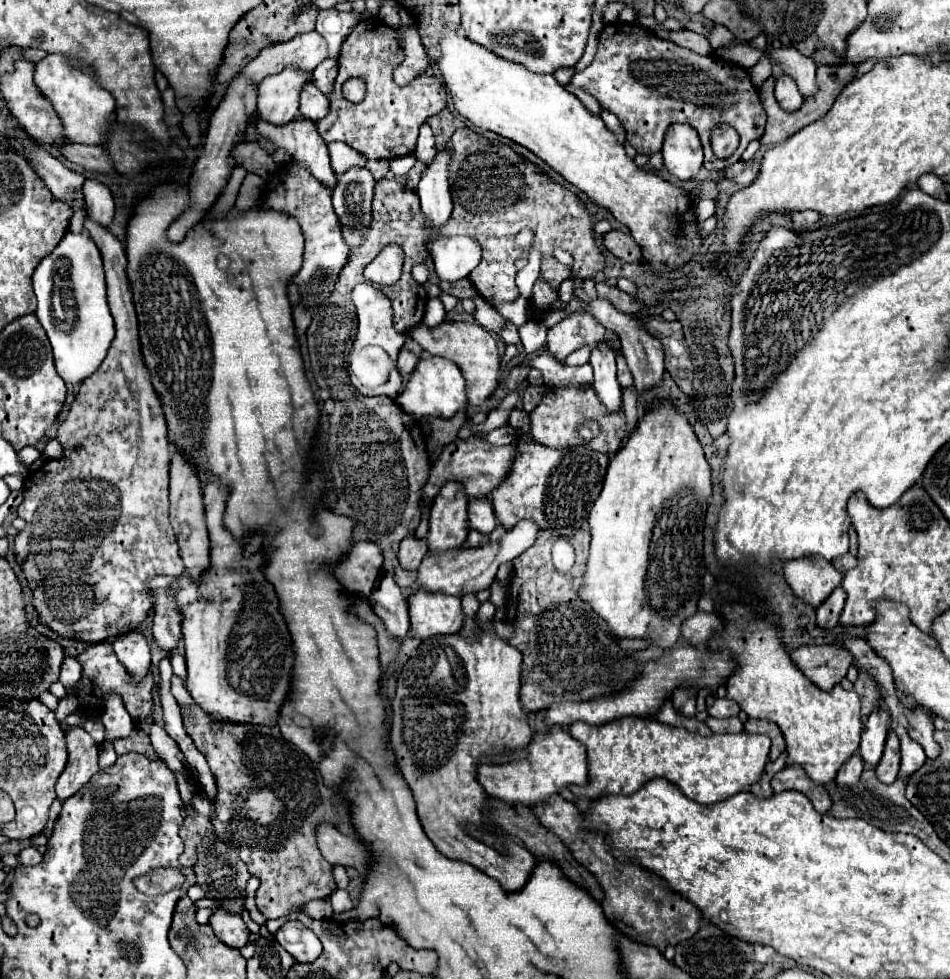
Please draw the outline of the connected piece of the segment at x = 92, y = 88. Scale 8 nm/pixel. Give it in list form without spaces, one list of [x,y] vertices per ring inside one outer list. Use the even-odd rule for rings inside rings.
[[[48,54],[44,60],[36,64],[34,82],[44,98],[48,98],[62,122],[62,134],[70,142],[78,144],[102,144],[106,138],[106,124],[110,114],[114,112],[114,98],[108,90],[104,90],[94,76],[86,74],[80,68],[72,68],[66,56]]]

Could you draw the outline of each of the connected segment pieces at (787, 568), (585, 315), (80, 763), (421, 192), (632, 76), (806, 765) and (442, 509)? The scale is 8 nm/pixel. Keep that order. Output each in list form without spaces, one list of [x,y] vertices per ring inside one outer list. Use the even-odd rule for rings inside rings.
[[[794,558],[784,562],[784,576],[794,594],[814,608],[842,582],[842,574],[830,562],[822,562],[822,558]]]
[[[580,310],[568,314],[562,322],[554,324],[548,330],[546,346],[552,352],[552,356],[558,362],[562,362],[568,354],[582,346],[592,348],[600,342],[606,342],[604,334],[606,334],[604,326],[600,326],[598,320],[588,310]]]
[[[80,726],[66,730],[68,744],[68,766],[56,782],[56,798],[64,802],[74,796],[100,768],[98,768],[98,744],[96,740]]]
[[[444,144],[444,150],[440,150],[434,156],[434,162],[424,168],[420,184],[418,184],[418,196],[422,204],[422,212],[432,228],[444,226],[444,222],[452,214],[452,196],[450,196],[450,182],[448,182],[448,166],[450,166],[450,144]]]
[[[622,22],[622,24],[606,26],[600,32],[600,44],[598,44],[598,52],[596,52],[594,62],[586,70],[574,74],[572,86],[584,88],[586,92],[590,92],[600,102],[600,106],[604,106],[606,110],[610,110],[618,116],[618,120],[622,122],[622,126],[626,130],[628,144],[634,146],[638,154],[652,156],[652,154],[660,152],[664,132],[668,130],[670,124],[674,124],[674,122],[690,124],[692,128],[698,130],[698,136],[702,140],[704,166],[708,170],[724,170],[726,166],[732,166],[734,162],[738,162],[742,152],[746,150],[746,146],[752,140],[762,138],[764,126],[766,126],[766,112],[762,108],[758,90],[752,86],[750,74],[744,68],[740,68],[732,62],[726,62],[722,58],[716,58],[714,54],[700,56],[692,50],[680,48],[680,46],[668,42],[668,40],[658,38],[656,34],[652,34],[652,30],[642,28],[636,22],[632,22],[632,24]],[[720,124],[730,124],[740,134],[738,150],[726,160],[716,158],[712,154],[712,148],[710,148],[710,130],[714,126],[720,126]]]
[[[724,606],[724,630],[706,642],[712,650],[726,650],[736,658],[736,670],[726,680],[726,696],[740,704],[750,718],[776,722],[786,740],[788,764],[798,764],[816,784],[836,778],[840,766],[860,746],[860,698],[836,684],[824,692],[814,686],[786,652],[780,628],[766,624],[750,606]]]
[[[446,482],[430,508],[430,532],[426,536],[430,552],[436,554],[460,548],[468,530],[466,494],[462,494],[462,486],[458,486],[458,482]]]

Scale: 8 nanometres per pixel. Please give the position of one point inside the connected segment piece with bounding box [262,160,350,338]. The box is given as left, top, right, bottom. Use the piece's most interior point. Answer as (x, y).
(295, 191)

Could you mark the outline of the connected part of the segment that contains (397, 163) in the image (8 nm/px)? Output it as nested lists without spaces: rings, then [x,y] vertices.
[[[406,154],[406,156],[400,156],[400,158],[392,158],[390,160],[390,172],[394,176],[404,176],[408,174],[408,170],[416,164],[416,158],[414,154]]]

